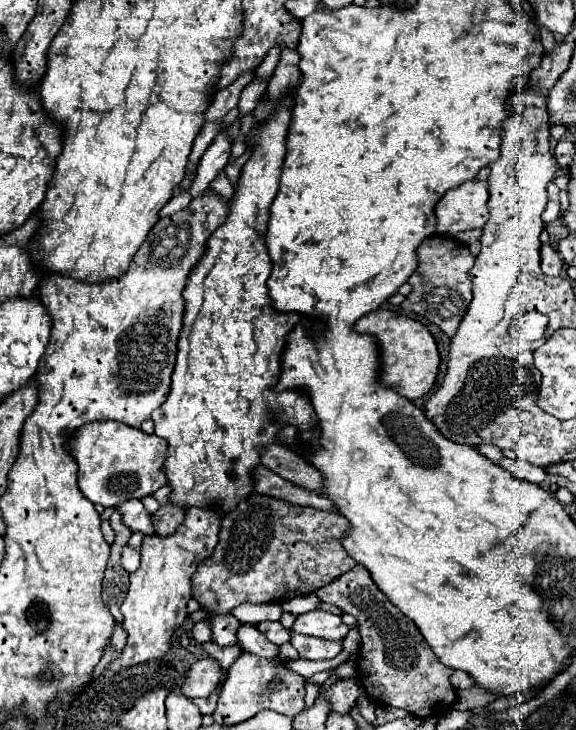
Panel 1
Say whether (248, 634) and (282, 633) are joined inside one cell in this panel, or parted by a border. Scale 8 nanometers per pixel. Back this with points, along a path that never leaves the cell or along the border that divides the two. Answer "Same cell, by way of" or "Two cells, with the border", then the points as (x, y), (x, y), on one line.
Two cells, with the border (257, 625), (257, 628), (263, 633), (263, 636), (266, 636), (266, 639), (268, 641), (271, 641), (272, 643), (275, 643), (279, 646)

